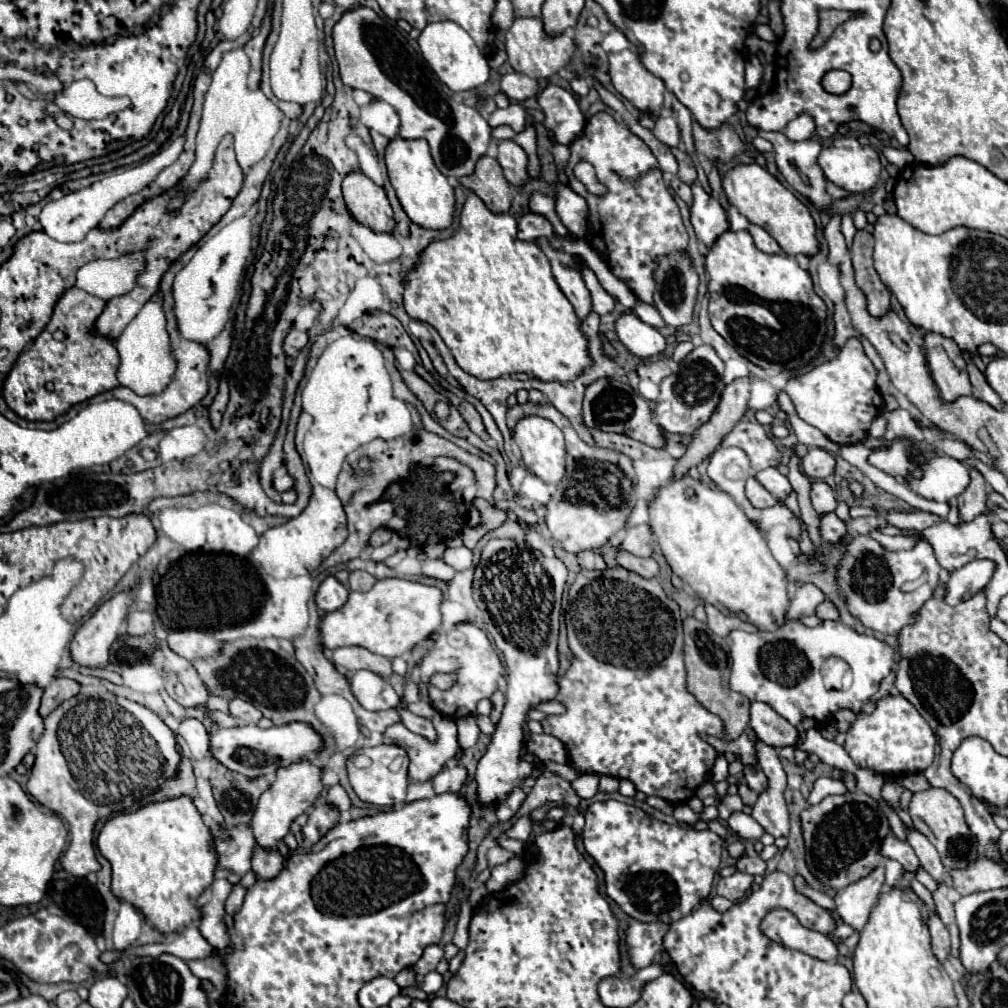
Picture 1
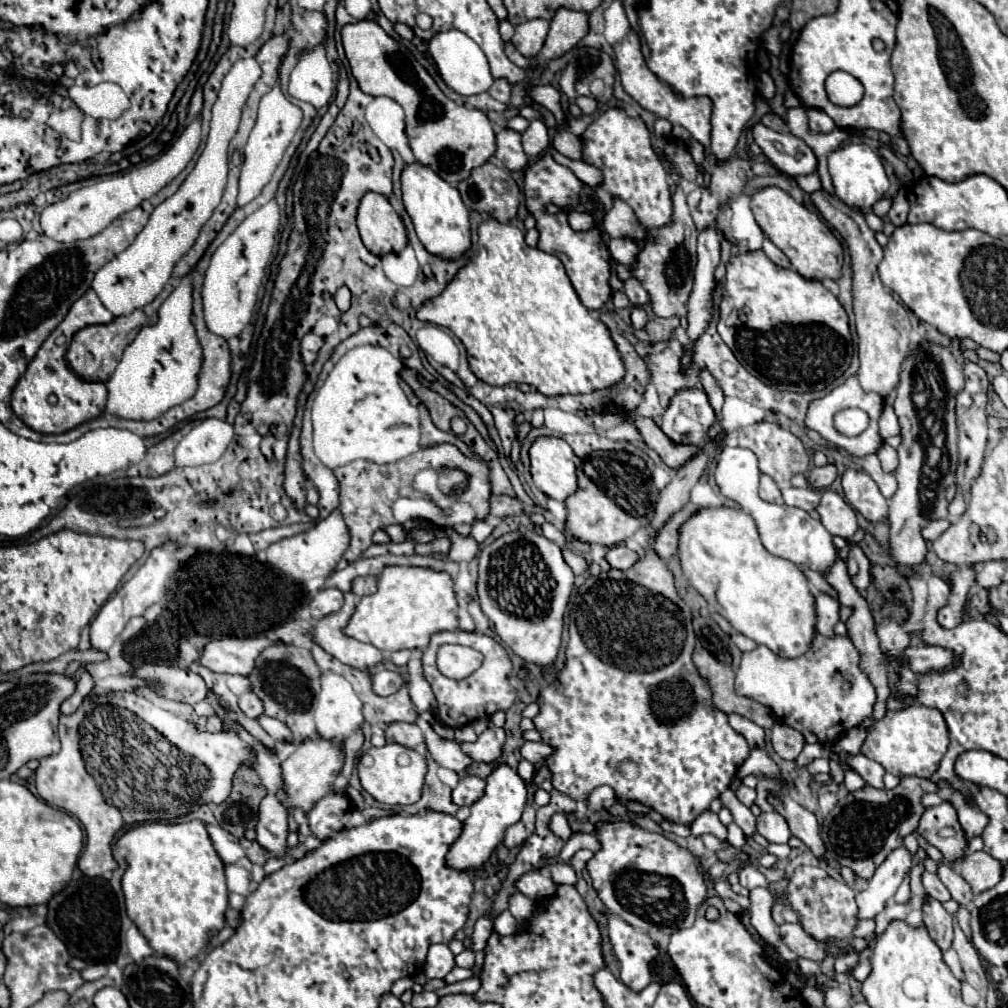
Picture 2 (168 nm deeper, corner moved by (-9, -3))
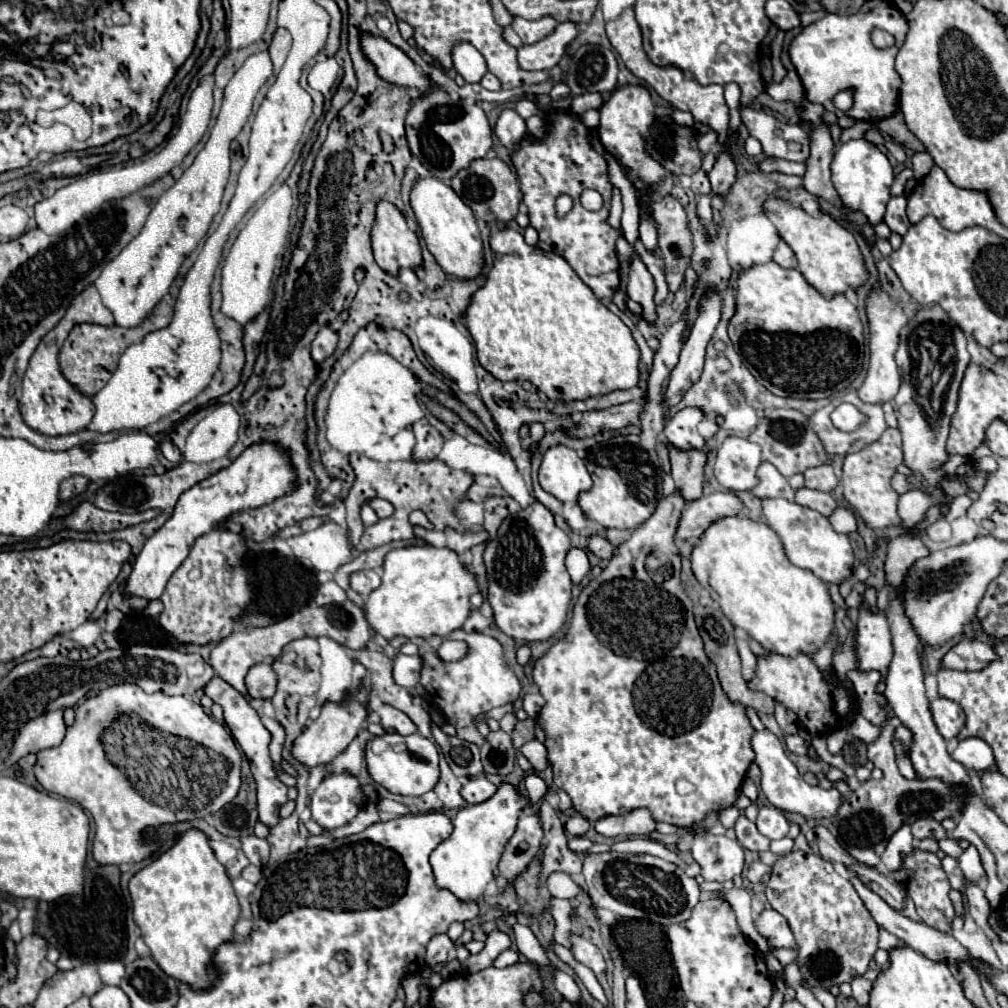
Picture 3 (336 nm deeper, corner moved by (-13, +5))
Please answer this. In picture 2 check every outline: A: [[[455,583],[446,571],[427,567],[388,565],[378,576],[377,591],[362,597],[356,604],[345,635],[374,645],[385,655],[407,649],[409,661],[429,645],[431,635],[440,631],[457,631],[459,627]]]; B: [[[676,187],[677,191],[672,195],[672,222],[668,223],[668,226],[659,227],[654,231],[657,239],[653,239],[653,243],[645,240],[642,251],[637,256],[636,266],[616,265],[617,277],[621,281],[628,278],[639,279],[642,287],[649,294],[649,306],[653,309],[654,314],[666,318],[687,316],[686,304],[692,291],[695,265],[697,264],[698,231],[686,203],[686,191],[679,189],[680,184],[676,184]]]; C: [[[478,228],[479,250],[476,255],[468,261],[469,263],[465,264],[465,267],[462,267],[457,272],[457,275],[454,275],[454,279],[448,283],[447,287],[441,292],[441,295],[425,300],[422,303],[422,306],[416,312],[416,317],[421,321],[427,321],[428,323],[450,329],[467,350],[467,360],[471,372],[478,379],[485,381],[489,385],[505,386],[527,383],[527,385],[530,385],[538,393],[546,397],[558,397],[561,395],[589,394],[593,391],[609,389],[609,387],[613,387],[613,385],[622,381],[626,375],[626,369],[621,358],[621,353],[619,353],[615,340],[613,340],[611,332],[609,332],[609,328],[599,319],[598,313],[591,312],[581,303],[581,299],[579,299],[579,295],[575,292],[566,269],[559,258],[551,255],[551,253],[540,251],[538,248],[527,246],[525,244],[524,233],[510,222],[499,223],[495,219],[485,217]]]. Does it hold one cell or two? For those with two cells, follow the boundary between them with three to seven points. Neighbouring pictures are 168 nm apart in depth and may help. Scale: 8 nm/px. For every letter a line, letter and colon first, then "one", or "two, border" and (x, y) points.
A: one
B: one
C: one

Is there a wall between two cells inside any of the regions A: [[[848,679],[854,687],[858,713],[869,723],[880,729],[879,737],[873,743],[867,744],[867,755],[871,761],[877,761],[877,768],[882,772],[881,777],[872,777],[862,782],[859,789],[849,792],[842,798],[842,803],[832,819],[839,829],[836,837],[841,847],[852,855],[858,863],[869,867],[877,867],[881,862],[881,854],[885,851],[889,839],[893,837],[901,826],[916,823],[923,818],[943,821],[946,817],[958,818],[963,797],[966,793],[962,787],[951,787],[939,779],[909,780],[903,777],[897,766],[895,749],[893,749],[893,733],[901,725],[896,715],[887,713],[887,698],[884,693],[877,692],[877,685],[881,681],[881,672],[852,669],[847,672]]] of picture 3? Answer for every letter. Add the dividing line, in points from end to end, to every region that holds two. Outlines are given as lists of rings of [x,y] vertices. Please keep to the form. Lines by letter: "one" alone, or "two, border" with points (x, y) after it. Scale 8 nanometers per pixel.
A: one

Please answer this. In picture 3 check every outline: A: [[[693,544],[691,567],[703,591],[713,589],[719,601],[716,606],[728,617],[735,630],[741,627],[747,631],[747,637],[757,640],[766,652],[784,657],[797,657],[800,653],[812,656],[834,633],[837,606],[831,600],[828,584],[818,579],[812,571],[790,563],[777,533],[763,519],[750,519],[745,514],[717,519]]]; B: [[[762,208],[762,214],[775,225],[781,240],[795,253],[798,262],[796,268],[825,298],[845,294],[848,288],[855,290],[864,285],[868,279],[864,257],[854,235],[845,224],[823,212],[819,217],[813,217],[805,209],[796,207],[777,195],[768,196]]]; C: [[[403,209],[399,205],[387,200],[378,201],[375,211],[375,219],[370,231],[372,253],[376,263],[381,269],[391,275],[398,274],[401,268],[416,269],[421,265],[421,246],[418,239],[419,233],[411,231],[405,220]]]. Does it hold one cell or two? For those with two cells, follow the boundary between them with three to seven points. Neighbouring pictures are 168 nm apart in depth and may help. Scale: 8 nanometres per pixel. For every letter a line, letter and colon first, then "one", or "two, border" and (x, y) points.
A: one
B: one
C: one

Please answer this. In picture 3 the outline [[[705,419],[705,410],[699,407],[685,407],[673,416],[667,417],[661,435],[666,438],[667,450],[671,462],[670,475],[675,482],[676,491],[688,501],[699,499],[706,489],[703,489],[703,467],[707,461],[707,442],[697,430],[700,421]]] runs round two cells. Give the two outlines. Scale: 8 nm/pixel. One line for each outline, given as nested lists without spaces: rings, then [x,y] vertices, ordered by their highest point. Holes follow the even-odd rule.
[[[685,407],[666,418],[661,435],[666,438],[668,444],[678,449],[707,449],[707,442],[697,430],[697,425],[703,419],[705,410],[699,407]]]
[[[667,444],[671,462],[670,475],[675,482],[676,491],[688,501],[699,499],[703,489],[703,467],[707,461],[707,449],[683,450]]]

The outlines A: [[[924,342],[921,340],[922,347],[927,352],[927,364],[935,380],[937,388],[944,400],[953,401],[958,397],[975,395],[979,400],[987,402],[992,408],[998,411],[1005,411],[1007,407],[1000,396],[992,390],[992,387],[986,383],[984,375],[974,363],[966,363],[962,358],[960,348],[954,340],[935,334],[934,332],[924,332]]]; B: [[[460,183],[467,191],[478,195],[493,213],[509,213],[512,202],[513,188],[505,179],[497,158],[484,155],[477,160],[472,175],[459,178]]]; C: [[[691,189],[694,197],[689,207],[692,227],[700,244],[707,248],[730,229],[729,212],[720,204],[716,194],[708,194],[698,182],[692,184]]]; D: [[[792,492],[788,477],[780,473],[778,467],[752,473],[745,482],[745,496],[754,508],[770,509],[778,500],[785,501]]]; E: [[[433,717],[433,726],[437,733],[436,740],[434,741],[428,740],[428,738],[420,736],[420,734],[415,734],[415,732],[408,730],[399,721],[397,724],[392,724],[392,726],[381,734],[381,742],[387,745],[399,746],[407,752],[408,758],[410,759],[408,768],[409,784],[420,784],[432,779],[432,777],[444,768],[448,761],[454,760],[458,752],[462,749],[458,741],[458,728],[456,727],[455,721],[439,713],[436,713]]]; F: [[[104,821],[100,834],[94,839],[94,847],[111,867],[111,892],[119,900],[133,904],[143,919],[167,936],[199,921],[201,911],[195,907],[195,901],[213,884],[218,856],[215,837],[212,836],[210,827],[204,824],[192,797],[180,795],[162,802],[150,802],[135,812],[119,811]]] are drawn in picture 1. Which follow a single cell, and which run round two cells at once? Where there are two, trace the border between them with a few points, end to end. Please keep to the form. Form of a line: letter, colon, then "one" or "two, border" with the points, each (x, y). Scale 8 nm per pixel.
A: two, border (967, 363), (967, 374), (973, 394)
B: one
C: one
D: two, border (751, 474), (764, 487), (777, 500)
E: one
F: one

